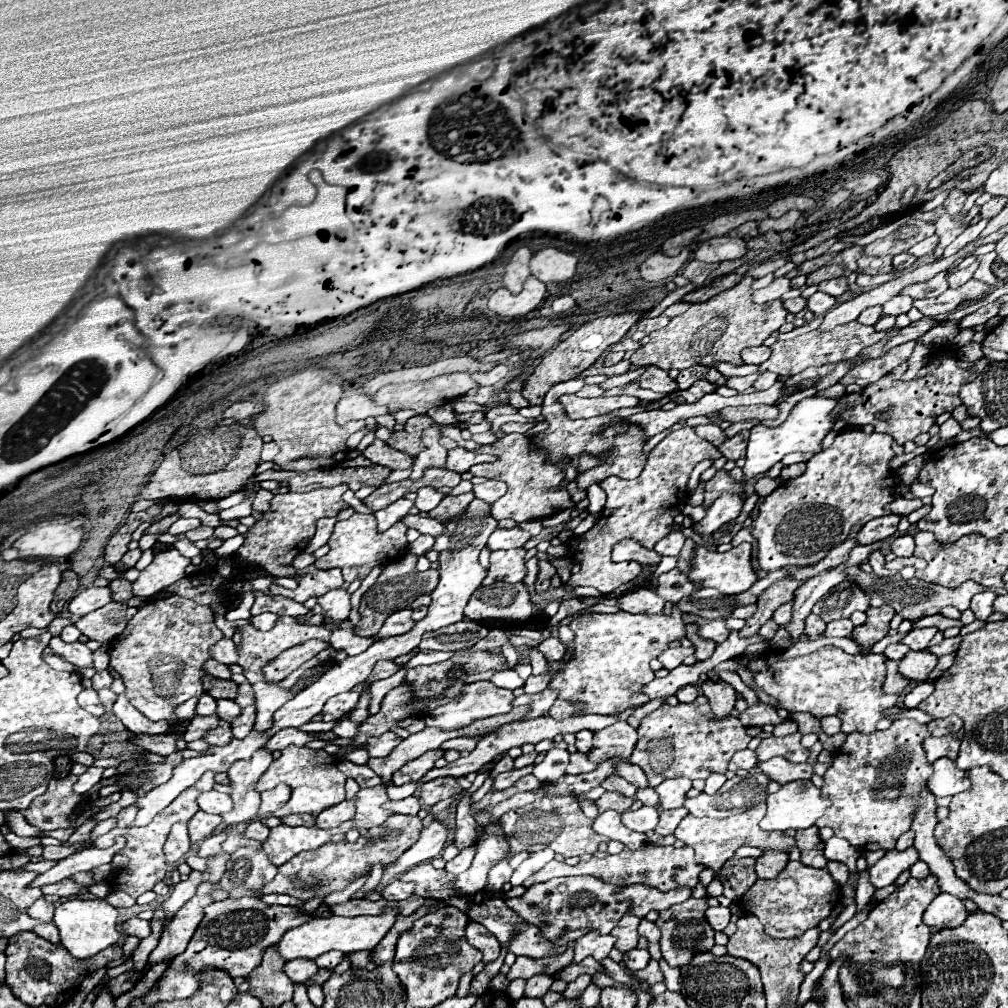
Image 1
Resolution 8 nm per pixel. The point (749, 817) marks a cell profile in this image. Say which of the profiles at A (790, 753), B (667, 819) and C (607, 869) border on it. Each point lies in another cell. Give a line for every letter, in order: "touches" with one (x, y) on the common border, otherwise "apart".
A: apart
B: touches (678, 824)
C: touches (694, 855)

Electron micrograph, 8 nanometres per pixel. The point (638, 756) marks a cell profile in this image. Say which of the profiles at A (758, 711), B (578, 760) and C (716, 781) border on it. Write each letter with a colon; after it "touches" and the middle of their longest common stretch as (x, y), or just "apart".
A: touches (740, 721)
B: apart
C: touches (715, 773)

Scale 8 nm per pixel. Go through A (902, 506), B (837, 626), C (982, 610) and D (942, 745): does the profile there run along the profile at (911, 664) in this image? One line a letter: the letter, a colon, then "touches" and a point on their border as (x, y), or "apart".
A: apart
B: apart
C: apart
D: apart

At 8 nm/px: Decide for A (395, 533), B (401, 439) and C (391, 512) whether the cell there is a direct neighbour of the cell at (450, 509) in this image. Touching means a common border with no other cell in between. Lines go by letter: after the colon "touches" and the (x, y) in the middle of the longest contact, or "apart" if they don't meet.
A: apart
B: apart
C: apart

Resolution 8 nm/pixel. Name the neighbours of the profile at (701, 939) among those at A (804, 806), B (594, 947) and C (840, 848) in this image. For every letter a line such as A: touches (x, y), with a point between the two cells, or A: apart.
A: apart
B: apart
C: apart

